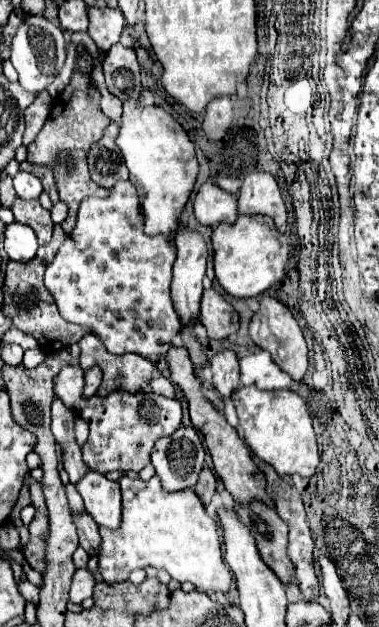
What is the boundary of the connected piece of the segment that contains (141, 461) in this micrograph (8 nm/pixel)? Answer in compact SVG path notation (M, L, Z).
M65 366L55 380L55 394L61 402L89 424L89 440L83 444L83 462L99 474L113 470L133 470L139 472L149 464L153 444L161 436L173 434L181 424L181 404L175 398L159 396L151 390L145 392L121 392L115 390L107 396L83 396L83 370L79 366Z

